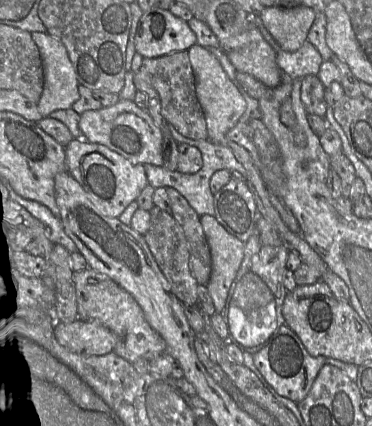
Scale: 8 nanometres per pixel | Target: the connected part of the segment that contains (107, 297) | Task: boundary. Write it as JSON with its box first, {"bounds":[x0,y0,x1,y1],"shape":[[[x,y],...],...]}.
{"bounds":[73,269,166,363],"shape":[[[93,269],[73,272],[78,319],[97,322],[111,330],[117,343],[113,352],[133,363],[139,358],[148,361],[166,352],[164,339],[148,324],[142,309],[131,294],[108,276]]]}

